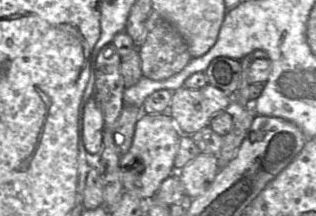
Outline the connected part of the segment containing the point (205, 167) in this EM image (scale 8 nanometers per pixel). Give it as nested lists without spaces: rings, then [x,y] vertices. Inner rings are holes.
[[[201,152],[178,171],[178,177],[193,199],[207,190],[218,170],[218,156]]]

